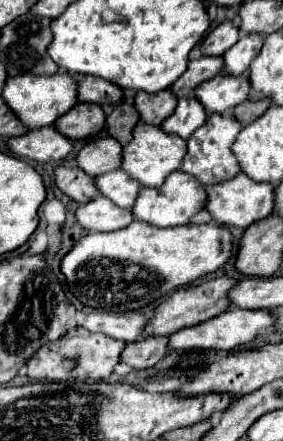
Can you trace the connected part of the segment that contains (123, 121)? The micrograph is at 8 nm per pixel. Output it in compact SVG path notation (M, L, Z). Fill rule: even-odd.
M119 103L113 107L111 115L107 117L107 131L115 137L121 145L127 145L133 139L133 127L139 121L139 111L131 103Z

